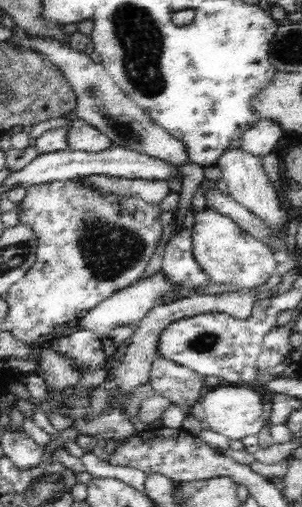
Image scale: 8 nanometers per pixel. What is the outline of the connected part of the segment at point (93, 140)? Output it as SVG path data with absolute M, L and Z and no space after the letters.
M86 122L74 123L66 130L66 146L72 150L100 152L112 145L111 138Z

